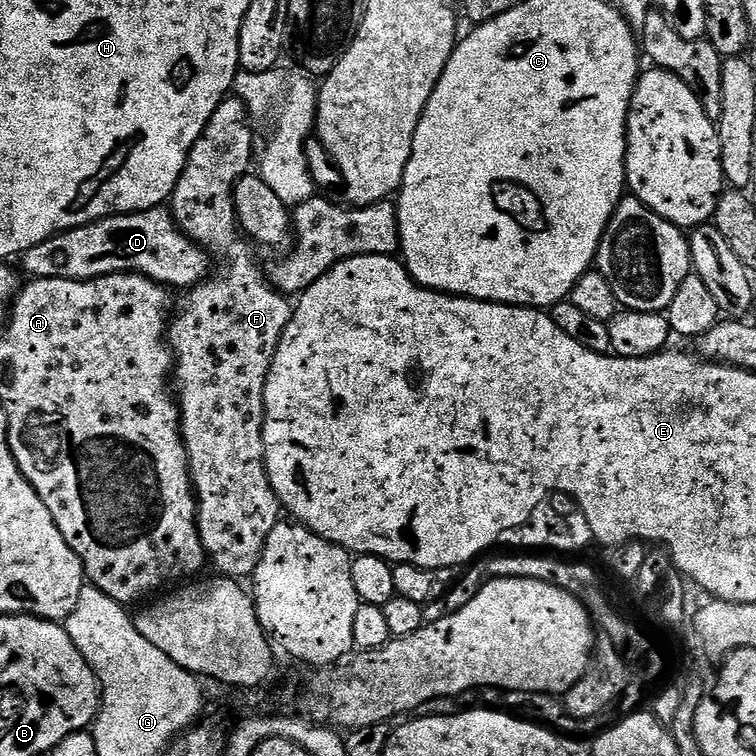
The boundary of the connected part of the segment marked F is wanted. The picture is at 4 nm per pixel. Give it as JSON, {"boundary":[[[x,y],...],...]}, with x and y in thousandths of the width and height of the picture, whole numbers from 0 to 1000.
{"boundary":[[[307,124],[295,132],[283,146],[278,161],[267,172],[267,177],[257,188],[257,193],[249,201],[249,213],[238,238],[233,242],[225,261],[225,279],[233,299],[243,311],[250,312],[257,321],[265,324],[282,345],[292,349],[291,365],[282,364],[274,373],[262,376],[257,381],[247,382],[242,388],[243,398],[238,409],[231,409],[230,422],[226,425],[220,446],[230,472],[230,522],[238,536],[238,569],[243,579],[243,589],[249,597],[249,620],[254,623],[254,644],[259,653],[259,700],[265,702],[265,721],[270,725],[274,739],[287,751],[296,765],[328,765],[339,755],[341,743],[347,738],[347,728],[352,722],[352,712],[357,712],[357,701],[362,701],[365,693],[372,692],[373,673],[370,660],[362,653],[357,643],[354,623],[349,619],[349,517],[352,516],[352,500],[357,495],[357,484],[362,479],[362,468],[368,463],[368,452],[378,437],[378,431],[386,419],[388,403],[382,393],[365,385],[360,380],[356,366],[339,351],[333,340],[335,329],[320,316],[312,295],[312,274],[310,272],[310,251],[316,238],[329,231],[336,217],[336,190],[333,196],[333,180],[336,185],[336,164],[328,151],[328,143],[316,127]]]}

